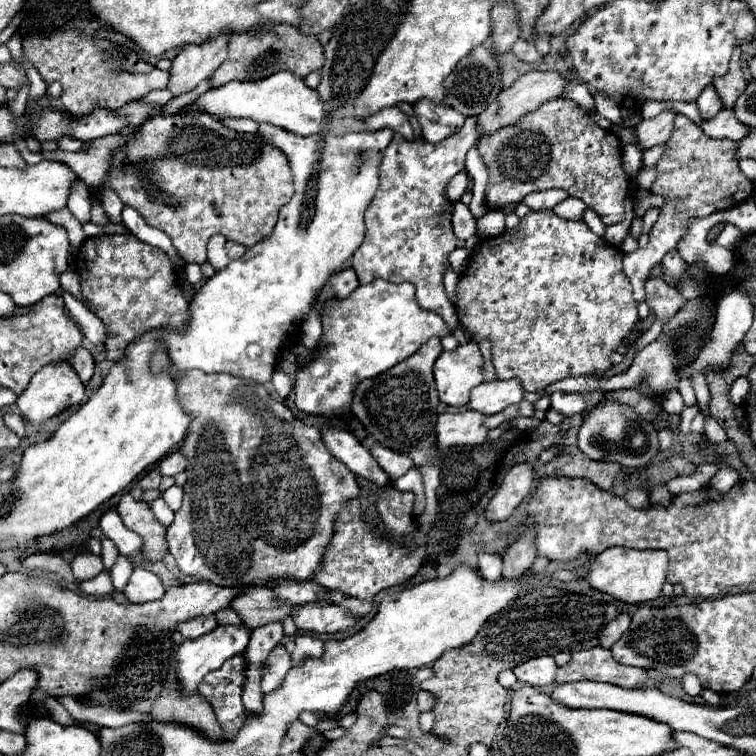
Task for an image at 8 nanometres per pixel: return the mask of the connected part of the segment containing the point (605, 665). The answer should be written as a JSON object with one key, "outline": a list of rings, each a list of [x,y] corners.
{"outline":[[[601,646],[575,652],[573,660],[557,670],[557,682],[597,680],[597,682],[613,682],[621,688],[641,688],[645,676],[647,674],[641,668],[623,666],[615,662],[611,650],[605,650]]]}

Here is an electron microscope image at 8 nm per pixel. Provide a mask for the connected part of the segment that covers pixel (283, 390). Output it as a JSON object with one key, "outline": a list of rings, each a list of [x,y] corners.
{"outline":[[[285,372],[273,374],[273,386],[275,386],[275,392],[283,398],[287,398],[287,394],[291,392],[291,381],[289,381],[289,376]]]}

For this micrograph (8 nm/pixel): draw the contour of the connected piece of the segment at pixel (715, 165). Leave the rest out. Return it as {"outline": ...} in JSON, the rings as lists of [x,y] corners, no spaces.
{"outline":[[[675,116],[675,130],[669,142],[665,144],[665,152],[657,162],[657,178],[651,184],[651,192],[665,198],[665,204],[659,208],[659,220],[653,226],[649,236],[649,244],[645,248],[637,248],[631,254],[623,256],[623,268],[633,286],[633,298],[637,302],[645,300],[645,282],[649,280],[651,268],[661,262],[661,258],[677,250],[677,244],[683,240],[687,232],[687,224],[691,218],[705,218],[719,210],[733,208],[741,200],[747,200],[753,192],[751,180],[739,170],[737,158],[737,142],[731,140],[715,140],[703,134],[703,130],[693,124],[687,116]]]}

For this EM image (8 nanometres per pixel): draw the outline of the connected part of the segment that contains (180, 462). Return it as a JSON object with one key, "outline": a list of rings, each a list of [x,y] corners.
{"outline":[[[171,452],[159,462],[159,472],[161,476],[177,476],[187,468],[187,458],[181,452]]]}

